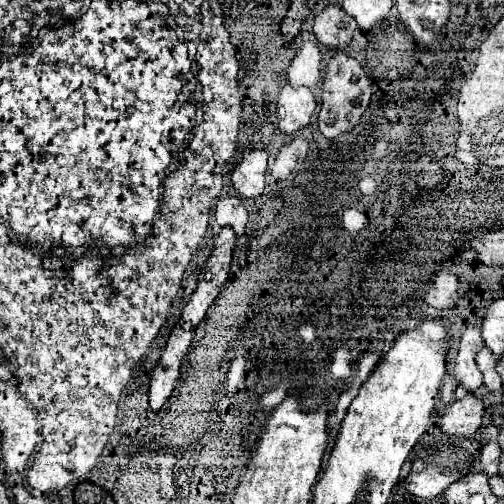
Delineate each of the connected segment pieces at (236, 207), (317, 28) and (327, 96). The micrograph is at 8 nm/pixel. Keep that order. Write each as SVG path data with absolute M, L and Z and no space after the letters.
M222 198L216 206L216 222L218 224L228 224L234 228L236 236L244 234L244 226L248 222L248 212L244 204L238 198Z
M340 6L324 8L314 20L314 34L318 42L334 50L344 50L350 44L354 28L354 18L348 16Z
M336 52L326 66L326 76L322 84L322 108L318 114L318 128L324 134L324 138L336 140L338 136L352 132L360 116L368 108L370 96L370 80L366 78L362 66L344 52Z

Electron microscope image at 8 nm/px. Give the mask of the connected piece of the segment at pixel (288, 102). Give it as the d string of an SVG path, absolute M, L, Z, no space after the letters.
M290 84L278 94L278 126L284 134L292 136L310 124L316 100L308 88L292 88Z

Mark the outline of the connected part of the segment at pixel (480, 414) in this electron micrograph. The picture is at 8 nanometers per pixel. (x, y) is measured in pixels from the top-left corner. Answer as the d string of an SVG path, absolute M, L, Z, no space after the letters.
M466 394L462 400L456 400L446 408L438 426L446 434L472 436L480 430L484 416L486 410L482 398L478 398L476 394Z

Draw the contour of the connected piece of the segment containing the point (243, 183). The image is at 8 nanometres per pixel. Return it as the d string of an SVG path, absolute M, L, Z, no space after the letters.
M250 150L242 164L232 172L232 184L242 198L258 198L264 192L264 176L268 170L268 154L264 150Z

